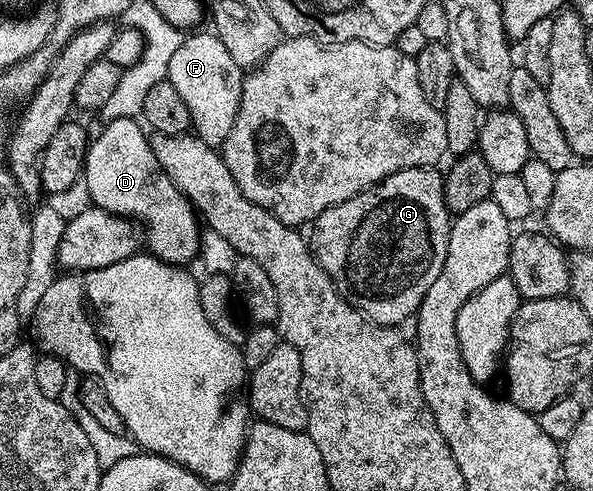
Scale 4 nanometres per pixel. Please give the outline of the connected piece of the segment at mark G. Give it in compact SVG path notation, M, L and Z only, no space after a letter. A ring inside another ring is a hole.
M436 167L403 169L358 195L322 211L311 222L310 248L337 291L374 325L403 326L419 309L426 291L438 279L450 247L453 218L444 202L444 173Z

